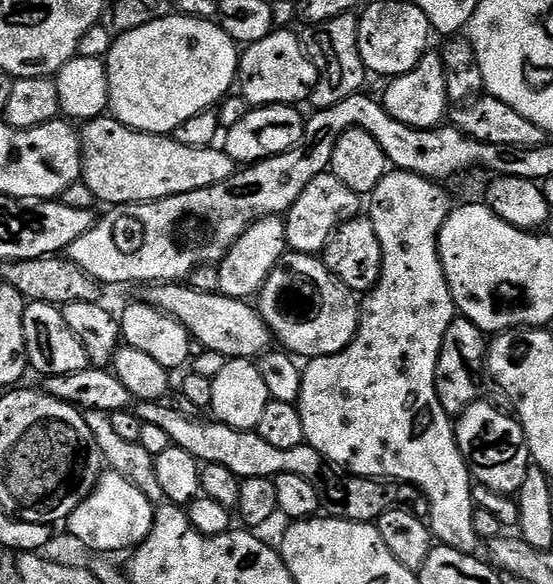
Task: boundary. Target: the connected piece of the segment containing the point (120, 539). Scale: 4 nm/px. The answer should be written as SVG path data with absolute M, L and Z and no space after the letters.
M110 470L104 471L95 488L77 510L67 517L65 527L71 531L71 536L79 544L92 548L95 552L123 552L138 548L153 530L155 525L156 505L133 482L121 478L121 474Z

